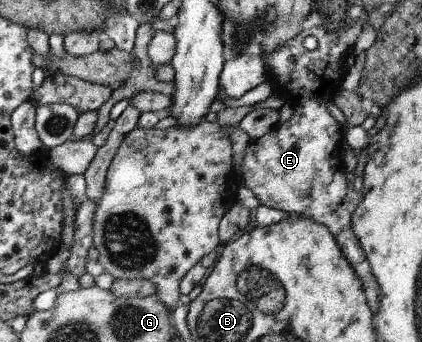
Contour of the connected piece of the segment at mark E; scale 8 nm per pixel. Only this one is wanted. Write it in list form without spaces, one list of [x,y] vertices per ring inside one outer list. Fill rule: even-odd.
[[[359,19],[347,20],[333,32],[323,25],[315,26],[301,30],[293,40],[269,56],[262,56],[266,66],[266,82],[293,106],[293,115],[259,140],[249,141],[243,154],[240,174],[260,204],[283,210],[291,216],[304,215],[329,229],[343,256],[363,282],[371,312],[377,314],[381,288],[373,276],[359,239],[353,234],[351,224],[351,214],[361,204],[364,196],[363,192],[355,192],[347,182],[345,174],[350,164],[344,163],[339,154],[343,138],[342,126],[331,116],[325,105],[325,100],[332,100],[333,92],[341,87],[341,80],[349,68],[343,58],[354,48],[361,31],[362,22]],[[307,36],[316,38],[318,46],[314,50],[307,50],[303,45]]]

